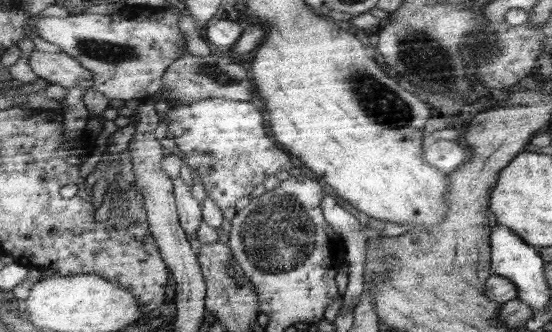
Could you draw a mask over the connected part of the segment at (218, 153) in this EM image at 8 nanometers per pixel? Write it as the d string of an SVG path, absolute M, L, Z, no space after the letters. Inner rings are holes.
M202 99L168 109L165 118L168 136L180 149L186 167L195 175L194 180L200 177L207 196L221 211L241 206L266 177L280 171L290 173L294 168L288 151L268 133L268 127L264 130L265 119L252 102L230 99Z

